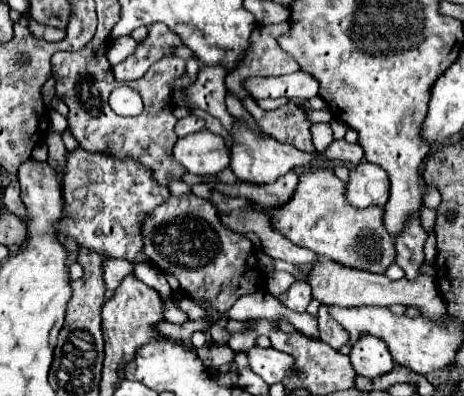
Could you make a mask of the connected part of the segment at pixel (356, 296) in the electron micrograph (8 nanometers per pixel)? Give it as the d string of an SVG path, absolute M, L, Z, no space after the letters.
M324 260L310 272L308 282L314 290L312 292L314 298L324 302L324 304L336 304L336 306L348 306L348 308L354 308L354 306L391 307L400 304L418 306L424 316L432 316L432 318L442 318L442 316L448 314L446 304L444 304L442 296L438 294L438 288L432 276L419 276L413 281L409 281L405 277L399 280L391 280L386 278L384 274L350 270L350 268L338 266L336 262Z

